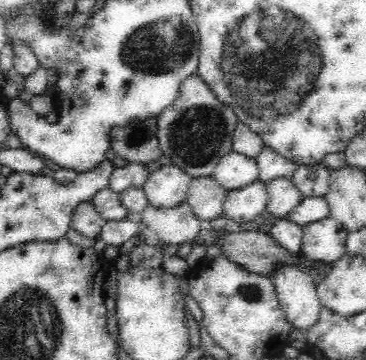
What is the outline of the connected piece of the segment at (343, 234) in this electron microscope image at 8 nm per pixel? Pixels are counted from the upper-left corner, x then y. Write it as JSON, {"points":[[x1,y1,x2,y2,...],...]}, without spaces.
{"points":[[328,217,303,227,301,251,314,262,336,262,346,253,347,230,338,220]]}

